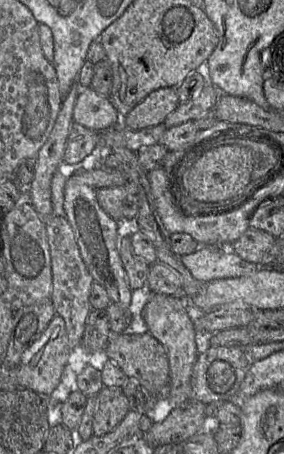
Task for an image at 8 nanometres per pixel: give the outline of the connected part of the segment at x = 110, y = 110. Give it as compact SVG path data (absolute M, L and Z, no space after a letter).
M89 87L82 88L78 93L73 121L95 132L104 132L120 125L121 117L109 98Z

